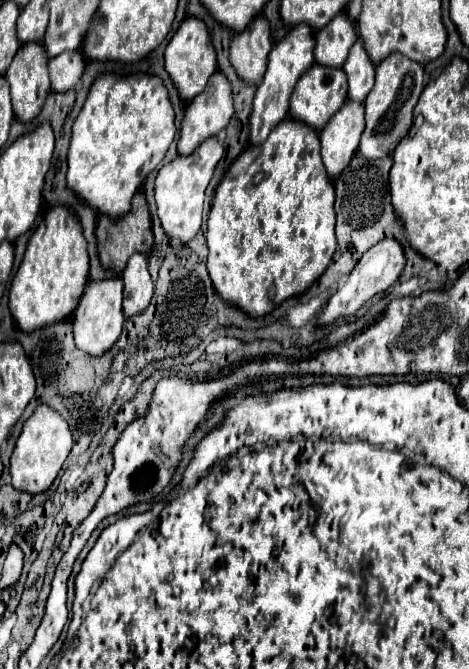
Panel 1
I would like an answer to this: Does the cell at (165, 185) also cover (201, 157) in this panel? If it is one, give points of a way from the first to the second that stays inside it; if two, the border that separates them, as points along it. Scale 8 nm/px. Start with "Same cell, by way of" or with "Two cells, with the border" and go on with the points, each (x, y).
Same cell, by way of (180, 167)

